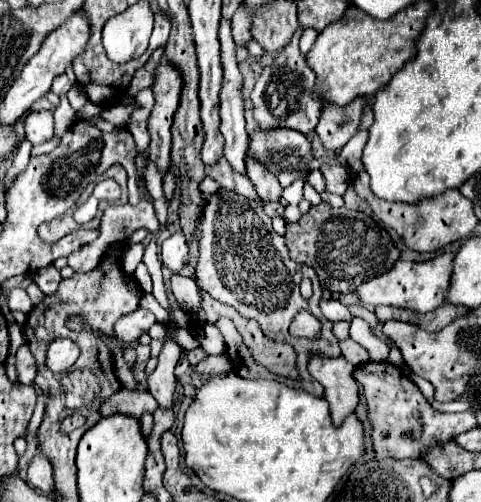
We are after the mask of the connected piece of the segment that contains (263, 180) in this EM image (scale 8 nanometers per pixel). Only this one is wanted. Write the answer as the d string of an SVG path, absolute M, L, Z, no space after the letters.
M248 159L246 161L246 171L248 177L258 193L258 197L268 203L268 201L280 201L282 195L282 187L276 179L276 175L272 175L264 165L260 165L256 159Z

